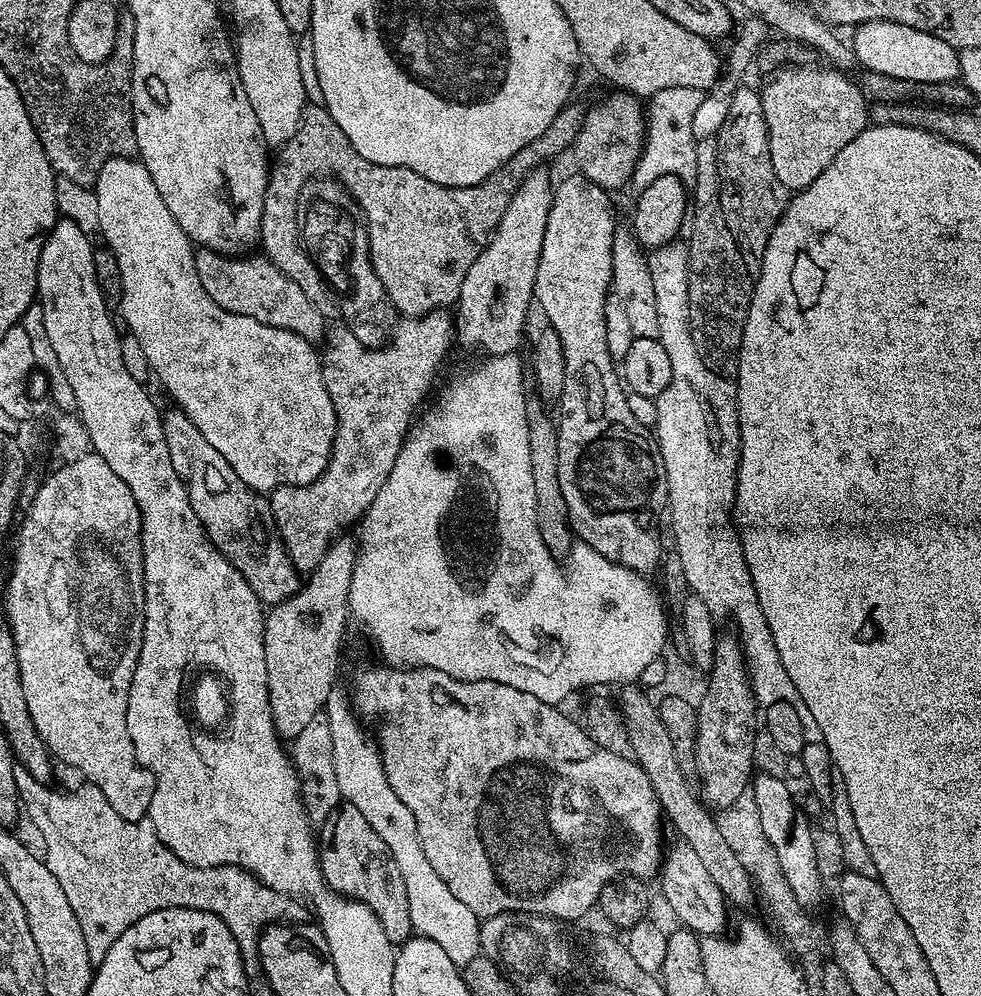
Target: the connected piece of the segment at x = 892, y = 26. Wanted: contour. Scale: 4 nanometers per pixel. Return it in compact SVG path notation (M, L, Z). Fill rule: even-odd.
M885 20L857 24L855 29L854 54L856 64L861 69L878 74L890 74L890 78L919 84L950 82L959 77L960 52L952 48L950 42L942 42L942 38L938 38L933 32L914 30L910 26Z

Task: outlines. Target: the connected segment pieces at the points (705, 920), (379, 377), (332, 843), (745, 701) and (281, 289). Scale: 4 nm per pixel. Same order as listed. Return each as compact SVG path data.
M676 842L672 849L667 849L658 873L660 892L668 903L668 908L680 919L679 923L695 932L697 936L718 936L725 931L728 924L728 908L722 890L714 886L714 878L706 874L706 866L702 866L698 854L683 842Z
M444 310L401 319L396 326L394 342L382 348L367 348L362 342L358 342L358 338L354 338L347 326L339 327L327 333L326 343L323 345L325 348L322 348L324 381L330 394L330 402L334 402L336 411L336 437L332 454L328 457L328 468L314 482L287 484L275 488L270 494L276 530L288 545L293 561L296 562L312 562L323 556L327 548L335 540L341 539L347 533L344 531L352 523L353 527L368 511L370 502L374 502L378 490L382 490L382 482L390 478L390 470L394 470L394 462L404 449L404 438L417 415L416 407L431 390L432 383L436 380L436 371L447 358L452 344L454 348L454 320Z
M341 802L322 821L318 828L318 855L326 883L349 900L370 906L393 946L403 944L413 935L410 901L406 898L406 886L402 883L398 862L394 862L394 854L390 854L386 842L374 834L374 826L366 822L358 806Z
M721 635L717 639L714 662L706 673L706 680L708 689L698 700L696 710L695 775L700 776L699 791L704 804L712 810L723 810L749 791L754 776L752 759L756 756L756 728L758 732L756 696L750 686L744 652L735 635Z
M200 248L196 252L196 269L206 294L210 294L222 310L249 316L254 322L266 322L266 326L285 328L313 342L323 341L326 336L325 313L317 310L314 302L302 294L301 288L290 282L290 278L263 255L257 254L253 260L244 259L248 258L225 256L222 252Z

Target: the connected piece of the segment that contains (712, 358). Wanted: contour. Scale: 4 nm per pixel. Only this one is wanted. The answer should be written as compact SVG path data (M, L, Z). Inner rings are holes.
M704 148L697 149L696 151L696 170L694 173L694 181L696 180L696 189L693 187L690 192L691 199L694 203L690 208L690 228L692 224L692 237L686 240L686 247L688 250L688 297L690 298L690 330L694 338L694 346L698 346L698 354L702 354L702 362L706 362L706 366L710 366L714 370L725 370L724 368L731 369L733 365L739 361L740 347L742 346L742 334L744 333L744 323L748 317L750 310L750 302L752 301L752 290L754 287L754 278L746 270L746 262L742 262L742 254L738 250L738 242L734 242L734 234L730 234L730 230L726 226L726 218L722 214L722 206L720 205L720 167L716 161L715 149Z

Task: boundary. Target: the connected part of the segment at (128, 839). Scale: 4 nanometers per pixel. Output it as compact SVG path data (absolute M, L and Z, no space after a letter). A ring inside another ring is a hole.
M19 766L14 770L14 782L18 786L23 811L32 819L33 826L40 831L40 836L44 839L43 862L50 870L50 874L58 878L58 883L66 893L66 899L74 909L74 915L78 917L78 926L82 926L82 939L86 941L86 951L90 954L90 962L93 966L102 962L106 950L110 950L116 939L131 924L135 924L138 918L146 918L146 914L154 910L189 908L206 910L222 918L222 922L230 926L238 942L244 972L248 977L256 978L261 975L258 954L261 932L269 924L279 924L284 921L304 922L309 919L309 909L301 901L266 887L243 868L234 866L199 868L182 862L182 858L175 856L160 841L151 820L122 818L122 814L118 814L118 810L114 810L114 806L106 802L98 786L84 782L77 792L59 792L56 788L48 788L52 786L45 781L36 780L34 774L30 774L30 770Z

